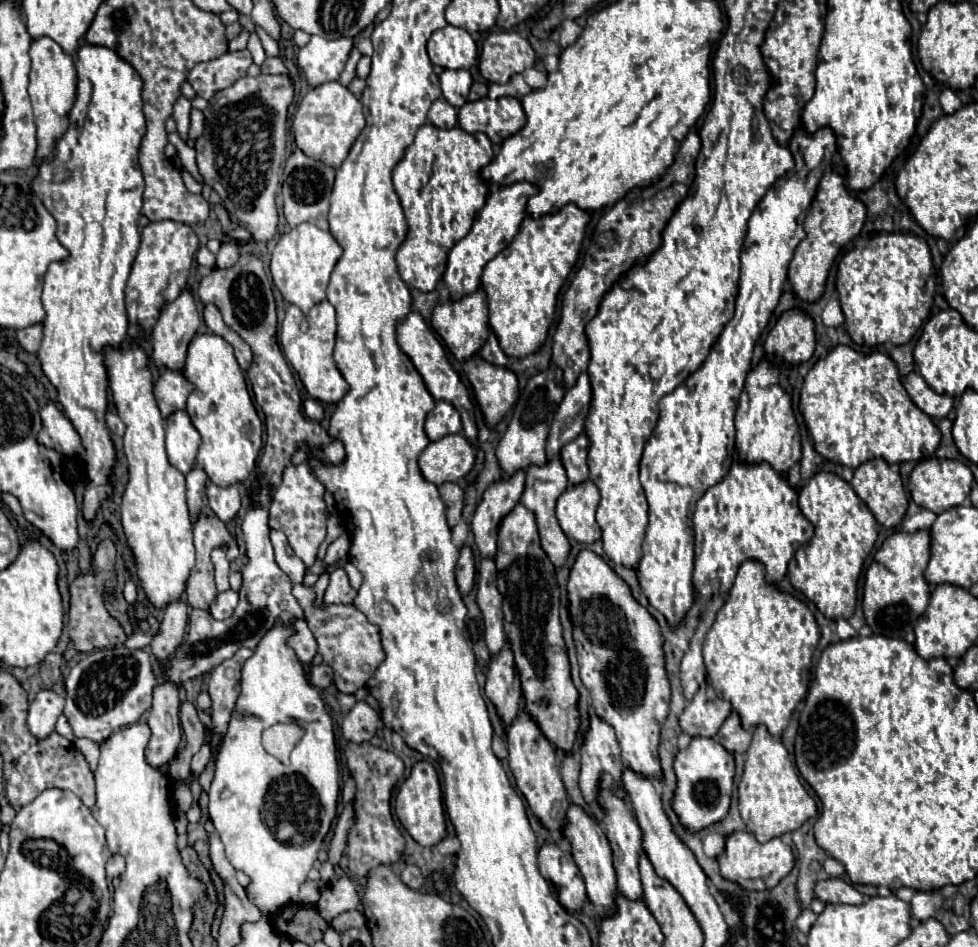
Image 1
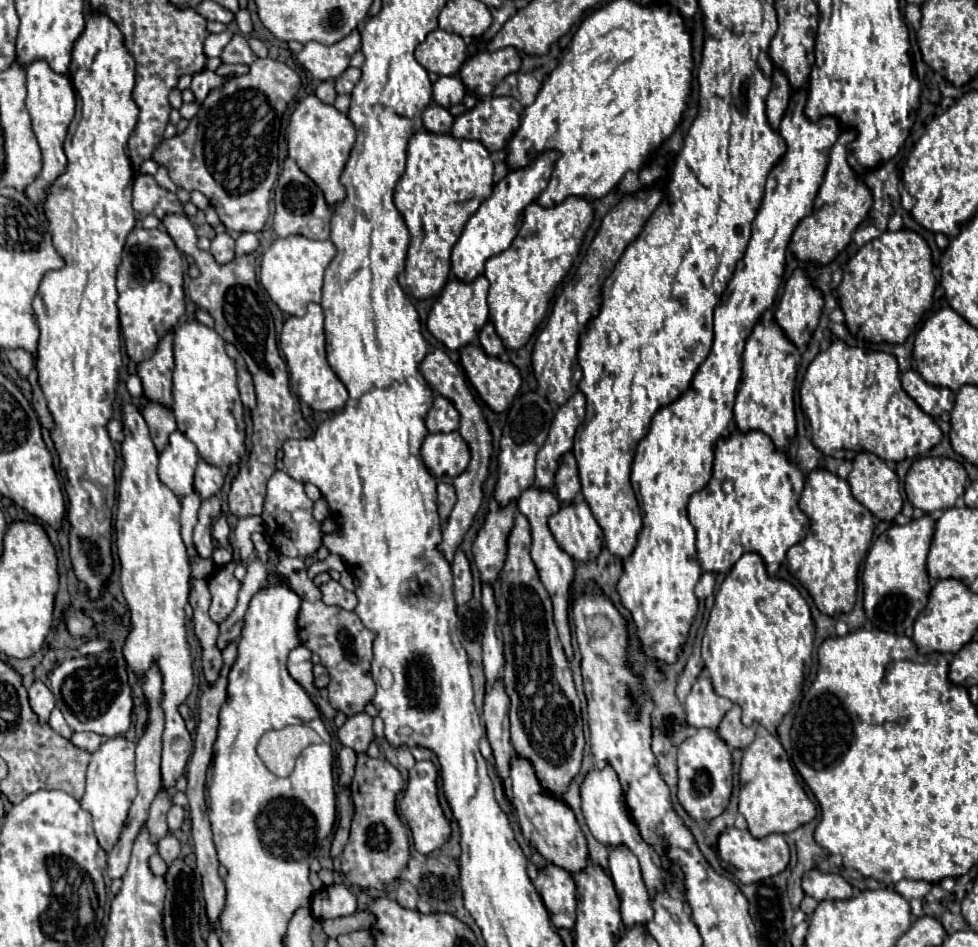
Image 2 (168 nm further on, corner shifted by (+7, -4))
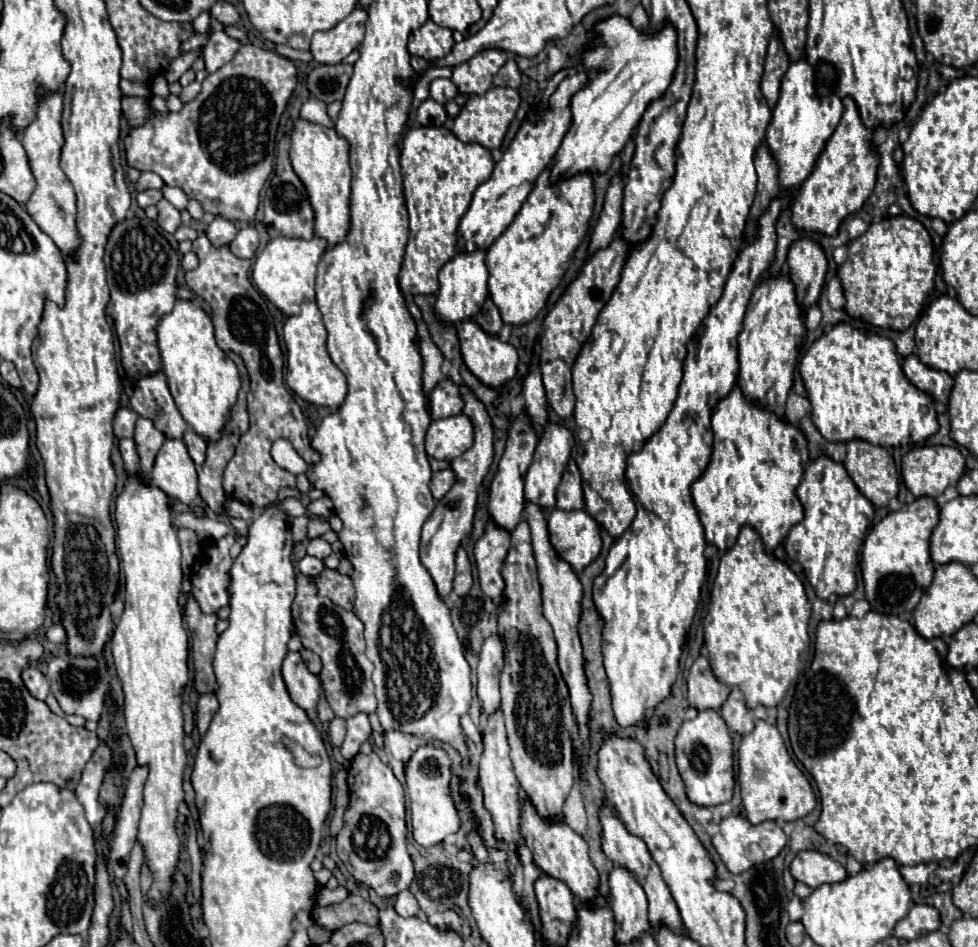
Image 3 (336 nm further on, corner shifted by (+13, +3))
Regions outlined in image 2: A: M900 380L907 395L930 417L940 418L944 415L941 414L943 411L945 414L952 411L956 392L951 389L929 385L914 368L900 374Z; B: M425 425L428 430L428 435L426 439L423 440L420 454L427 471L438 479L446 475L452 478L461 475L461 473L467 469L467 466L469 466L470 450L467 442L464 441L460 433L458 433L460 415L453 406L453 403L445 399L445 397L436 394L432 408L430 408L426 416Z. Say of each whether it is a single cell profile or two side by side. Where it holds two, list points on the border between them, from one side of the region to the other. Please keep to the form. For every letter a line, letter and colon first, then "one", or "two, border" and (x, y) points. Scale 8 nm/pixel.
A: one
B: two, border (457, 430), (442, 432), (428, 434)

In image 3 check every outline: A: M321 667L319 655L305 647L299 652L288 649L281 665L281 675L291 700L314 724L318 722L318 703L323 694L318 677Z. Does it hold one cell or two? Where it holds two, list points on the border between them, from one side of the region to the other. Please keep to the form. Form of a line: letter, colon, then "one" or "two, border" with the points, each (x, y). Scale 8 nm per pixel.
A: two, border (299, 652), (298, 654), (304, 665), (317, 675)

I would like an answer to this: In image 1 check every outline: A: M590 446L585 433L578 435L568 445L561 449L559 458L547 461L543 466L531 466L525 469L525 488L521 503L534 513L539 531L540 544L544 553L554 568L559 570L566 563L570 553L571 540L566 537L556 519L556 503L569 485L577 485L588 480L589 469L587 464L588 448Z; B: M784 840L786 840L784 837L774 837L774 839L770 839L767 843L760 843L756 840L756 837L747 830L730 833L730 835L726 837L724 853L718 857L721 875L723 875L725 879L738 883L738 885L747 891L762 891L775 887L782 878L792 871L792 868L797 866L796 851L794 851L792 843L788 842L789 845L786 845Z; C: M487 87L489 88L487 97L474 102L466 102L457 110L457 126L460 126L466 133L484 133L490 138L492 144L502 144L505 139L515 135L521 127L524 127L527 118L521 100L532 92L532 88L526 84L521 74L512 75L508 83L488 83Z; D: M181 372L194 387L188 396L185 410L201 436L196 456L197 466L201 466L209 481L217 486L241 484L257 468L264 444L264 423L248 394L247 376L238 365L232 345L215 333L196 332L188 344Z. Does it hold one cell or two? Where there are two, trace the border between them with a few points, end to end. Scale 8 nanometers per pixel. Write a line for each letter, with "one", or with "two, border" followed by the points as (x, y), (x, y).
A: two, border (559, 457), (565, 470), (567, 481), (570, 484)
B: one
C: two, border (487, 97), (515, 96), (520, 100)
D: one

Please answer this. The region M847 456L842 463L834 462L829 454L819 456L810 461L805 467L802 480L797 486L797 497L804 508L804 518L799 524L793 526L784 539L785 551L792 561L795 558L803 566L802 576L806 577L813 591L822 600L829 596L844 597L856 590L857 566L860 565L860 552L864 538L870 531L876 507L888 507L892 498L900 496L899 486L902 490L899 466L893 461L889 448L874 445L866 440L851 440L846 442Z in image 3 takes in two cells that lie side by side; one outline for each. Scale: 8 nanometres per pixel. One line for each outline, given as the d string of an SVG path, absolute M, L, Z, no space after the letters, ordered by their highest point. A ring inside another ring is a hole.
M851 440L846 442L847 456L844 464L849 477L855 482L857 488L866 496L874 507L888 507L892 498L900 496L899 486L902 490L899 466L893 461L892 453L889 448L874 445L866 440Z
M829 454L819 456L808 463L796 493L804 508L804 518L791 528L784 539L786 553L792 561L795 561L795 558L799 560L799 564L803 566L803 572L800 570L802 576L807 578L813 591L822 600L828 600L829 596L833 595L844 597L852 594L857 585L855 570L860 565L863 541L872 526L876 507L857 488L855 482L847 474L844 464L834 462Z

